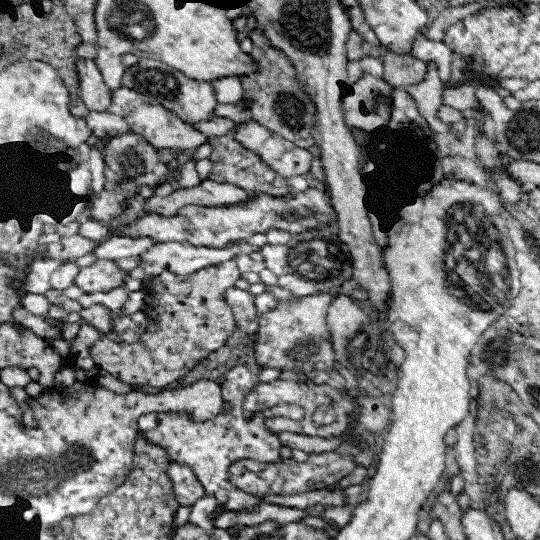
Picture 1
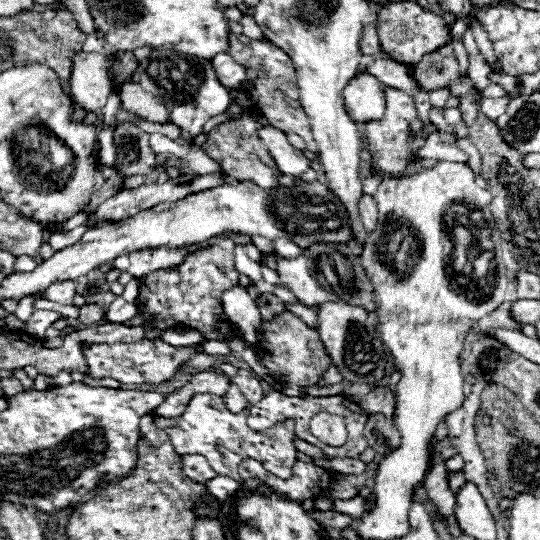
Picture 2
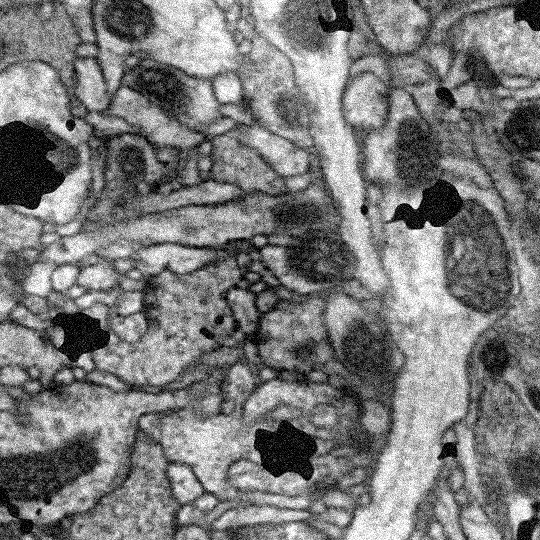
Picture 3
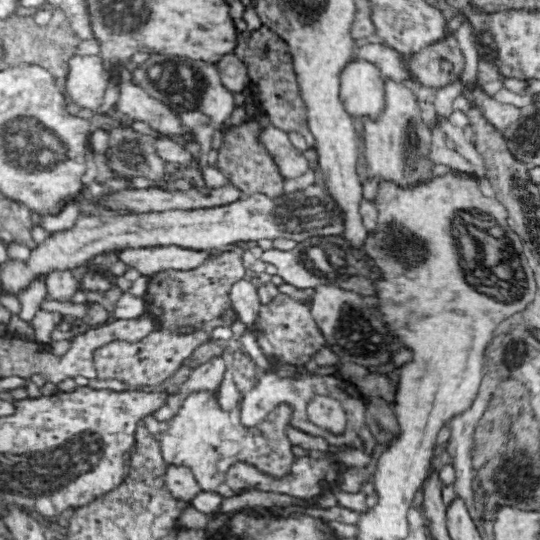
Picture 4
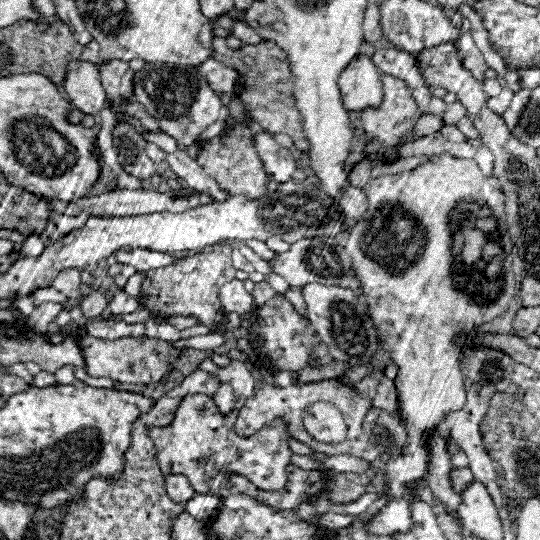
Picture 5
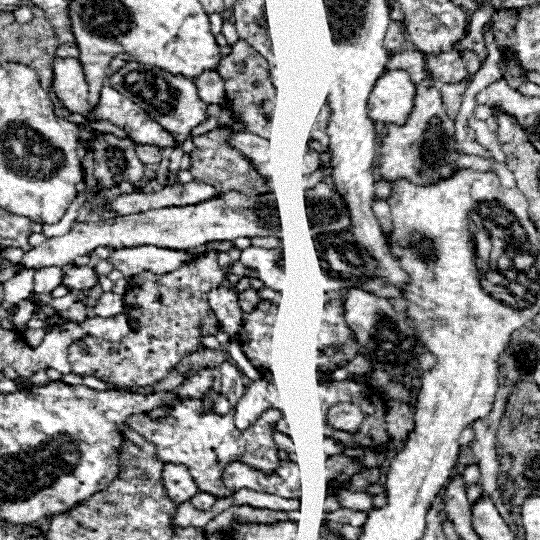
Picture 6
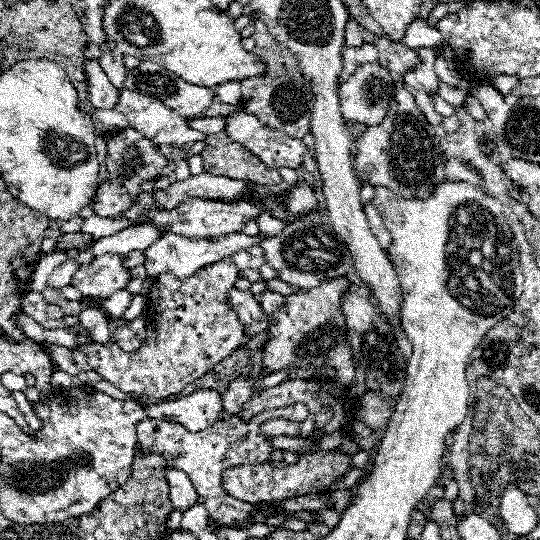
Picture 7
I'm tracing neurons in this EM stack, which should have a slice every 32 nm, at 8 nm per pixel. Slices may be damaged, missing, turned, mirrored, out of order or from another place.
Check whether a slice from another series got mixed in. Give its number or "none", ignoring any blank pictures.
none

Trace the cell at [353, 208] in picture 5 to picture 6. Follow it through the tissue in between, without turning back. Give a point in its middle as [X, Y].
[382, 210]

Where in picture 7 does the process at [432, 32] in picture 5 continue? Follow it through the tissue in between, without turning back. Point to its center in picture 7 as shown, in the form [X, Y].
[389, 0]

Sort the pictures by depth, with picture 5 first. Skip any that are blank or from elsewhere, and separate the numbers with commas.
5, 2, 4, 6, 3, 1, 7

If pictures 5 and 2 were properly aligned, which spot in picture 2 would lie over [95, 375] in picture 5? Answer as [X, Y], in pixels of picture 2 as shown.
[96, 376]

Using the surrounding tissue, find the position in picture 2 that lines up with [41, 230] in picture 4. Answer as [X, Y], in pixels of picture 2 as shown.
[51, 248]

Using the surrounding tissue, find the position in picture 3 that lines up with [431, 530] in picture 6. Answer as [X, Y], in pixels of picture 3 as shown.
[417, 531]

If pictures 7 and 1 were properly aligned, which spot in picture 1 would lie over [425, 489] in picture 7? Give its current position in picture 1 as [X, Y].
[432, 486]

